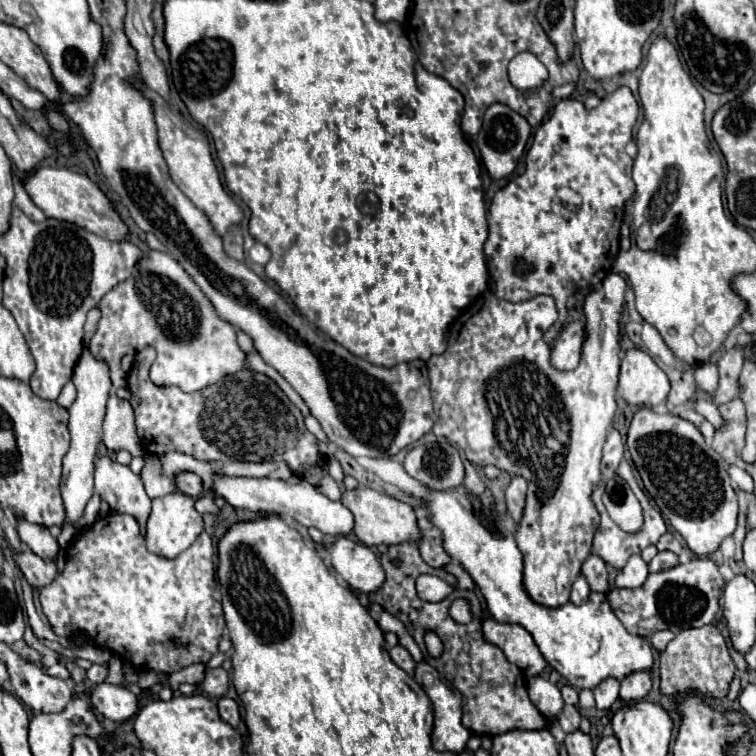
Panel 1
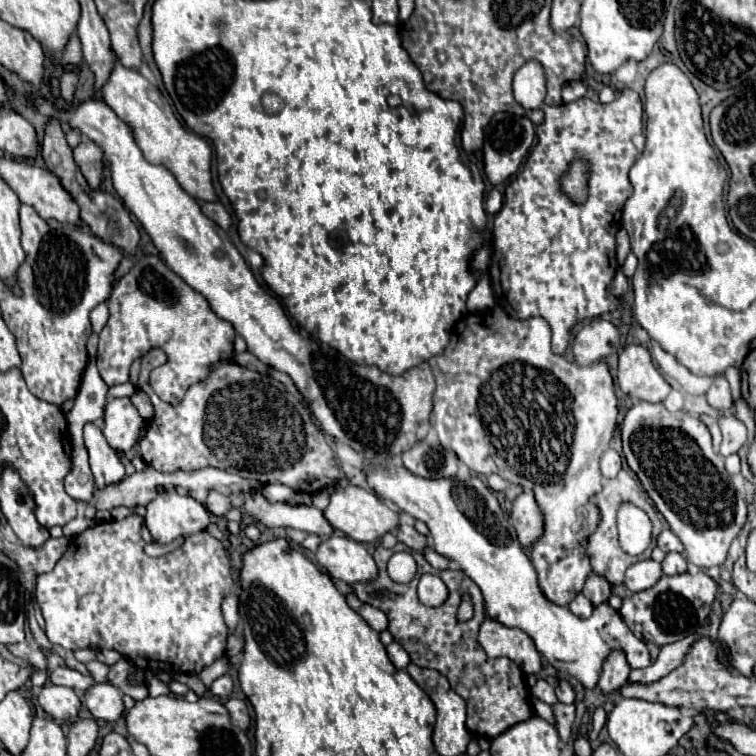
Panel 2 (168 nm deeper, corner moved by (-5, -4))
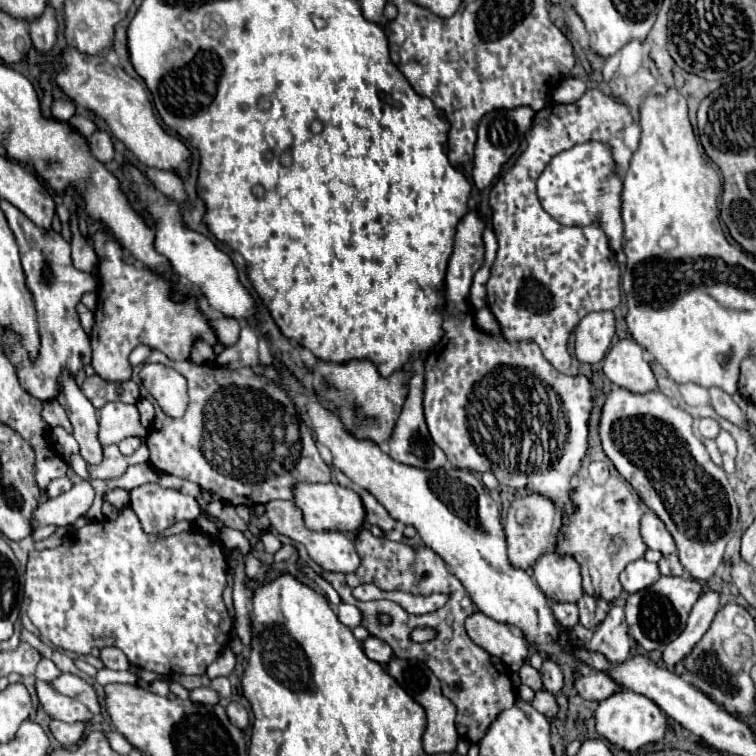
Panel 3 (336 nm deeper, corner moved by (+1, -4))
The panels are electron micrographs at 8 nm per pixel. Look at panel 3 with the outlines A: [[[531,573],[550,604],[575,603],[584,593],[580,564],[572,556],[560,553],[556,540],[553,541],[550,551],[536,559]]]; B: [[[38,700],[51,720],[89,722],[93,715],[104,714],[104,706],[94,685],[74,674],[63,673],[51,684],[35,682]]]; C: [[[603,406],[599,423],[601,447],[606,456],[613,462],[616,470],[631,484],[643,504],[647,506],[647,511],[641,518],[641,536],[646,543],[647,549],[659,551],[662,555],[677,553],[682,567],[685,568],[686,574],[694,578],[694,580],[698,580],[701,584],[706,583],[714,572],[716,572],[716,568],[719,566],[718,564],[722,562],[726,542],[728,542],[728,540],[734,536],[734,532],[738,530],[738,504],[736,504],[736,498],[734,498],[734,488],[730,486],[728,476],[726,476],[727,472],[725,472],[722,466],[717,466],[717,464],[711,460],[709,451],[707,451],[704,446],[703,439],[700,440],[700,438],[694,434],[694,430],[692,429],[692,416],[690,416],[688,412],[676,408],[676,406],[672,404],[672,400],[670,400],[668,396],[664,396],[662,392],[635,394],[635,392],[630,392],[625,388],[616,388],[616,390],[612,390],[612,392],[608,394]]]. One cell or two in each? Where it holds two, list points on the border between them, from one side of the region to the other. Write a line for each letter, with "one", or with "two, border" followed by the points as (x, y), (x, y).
A: one
B: two, border (51, 683), (57, 691), (77, 699), (92, 715)
C: two, border (647, 509), (651, 509), (666, 528), (673, 539), (677, 552)

